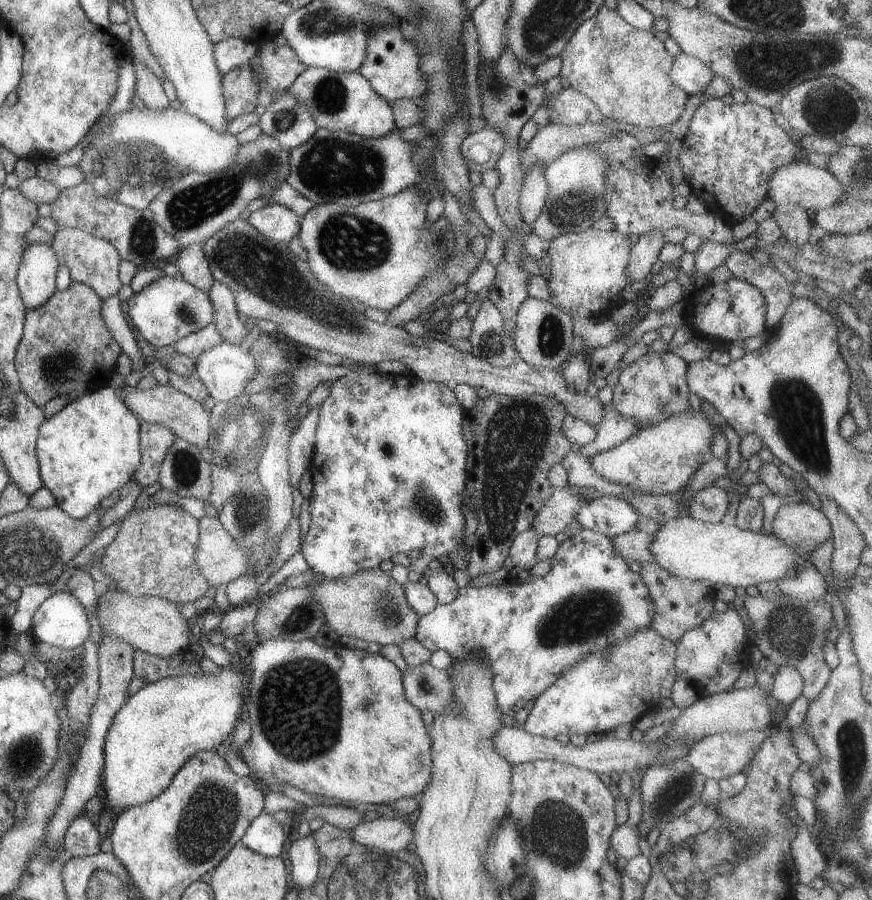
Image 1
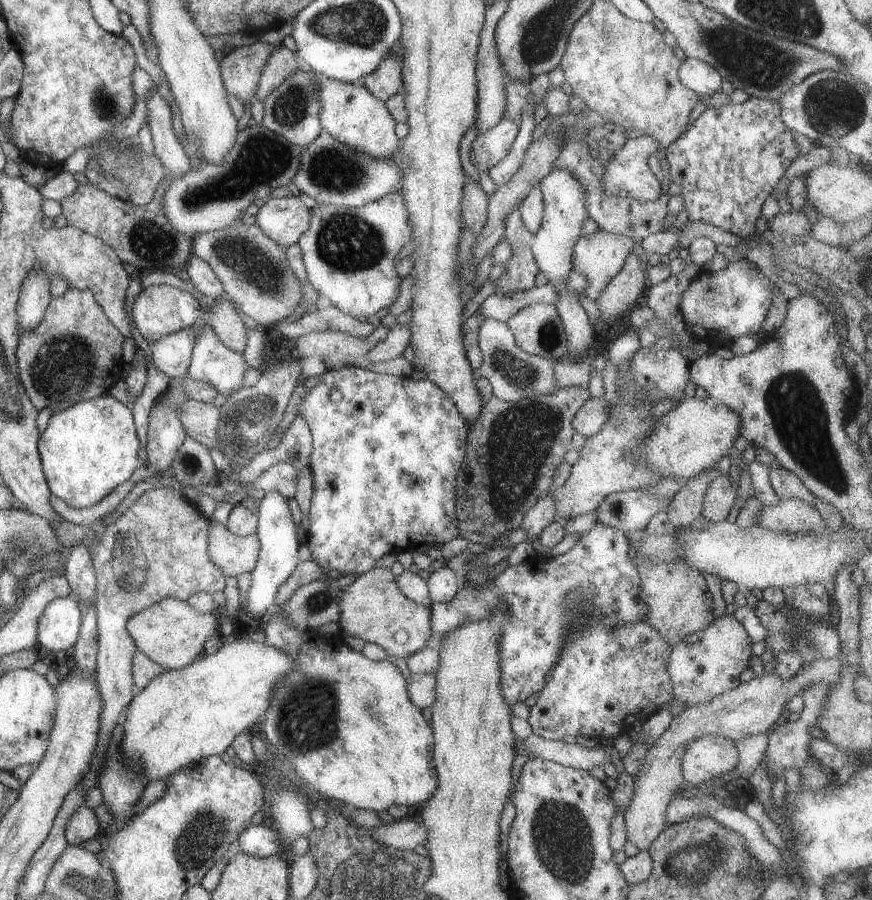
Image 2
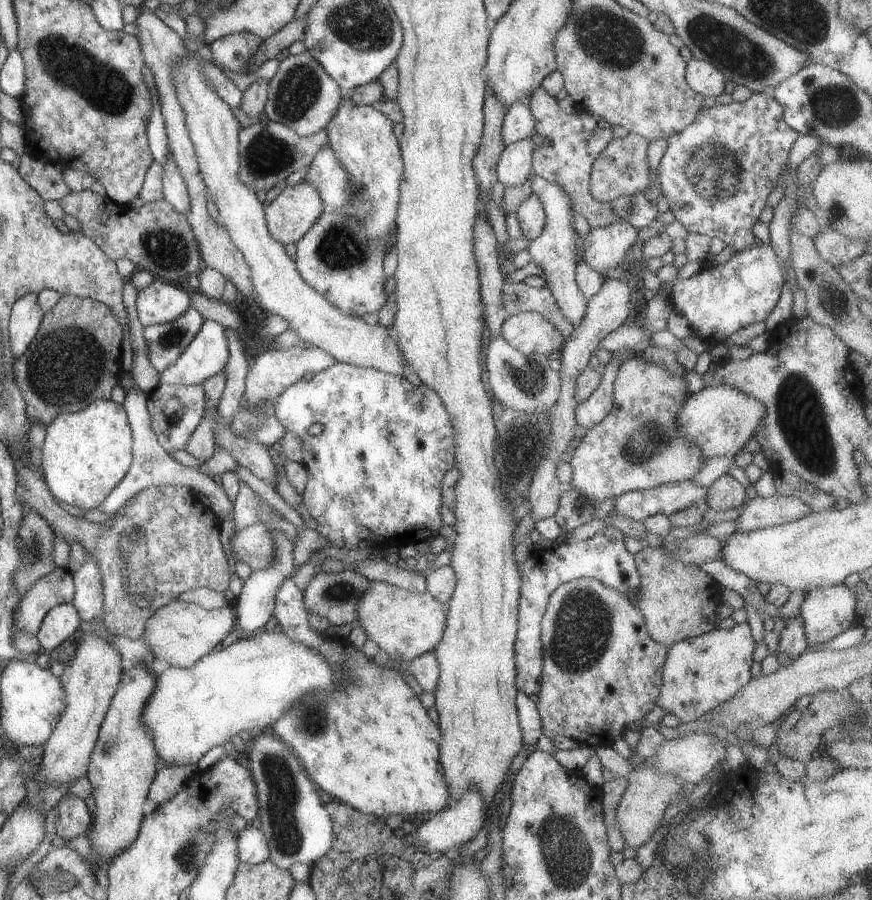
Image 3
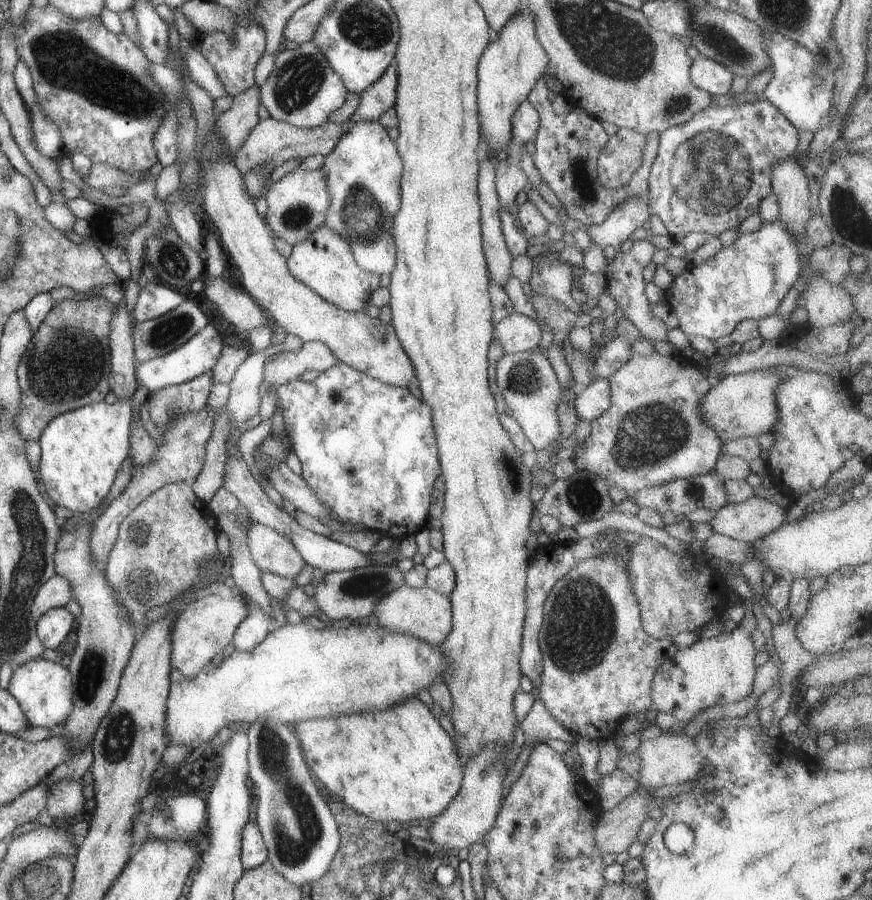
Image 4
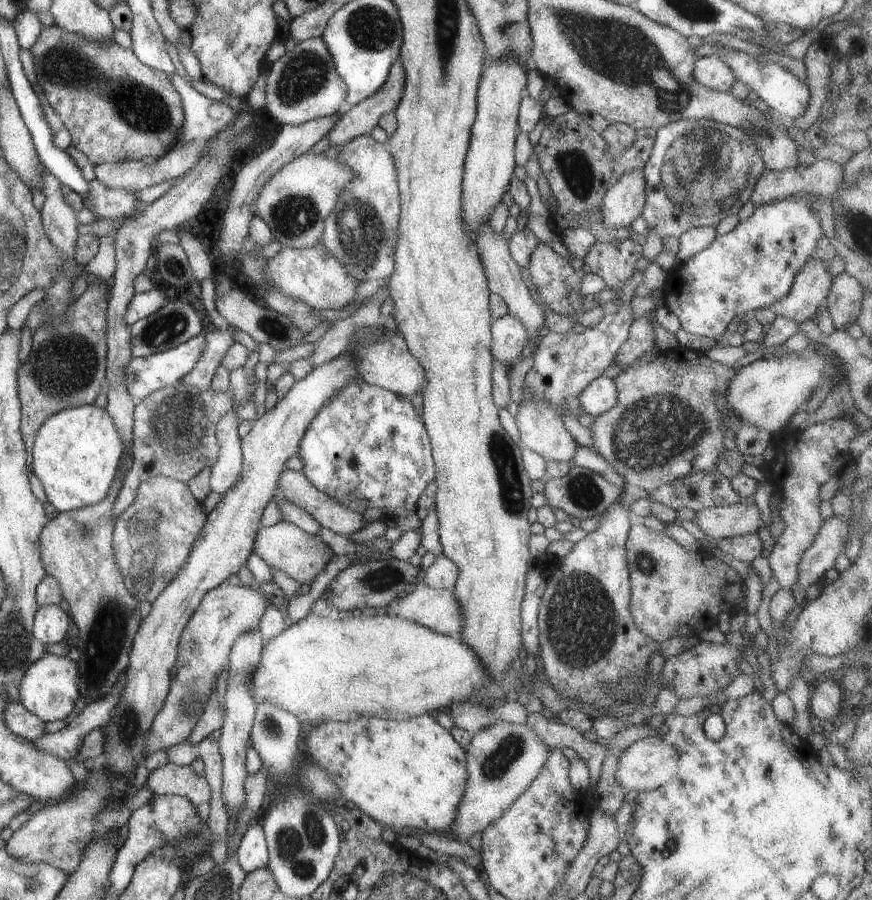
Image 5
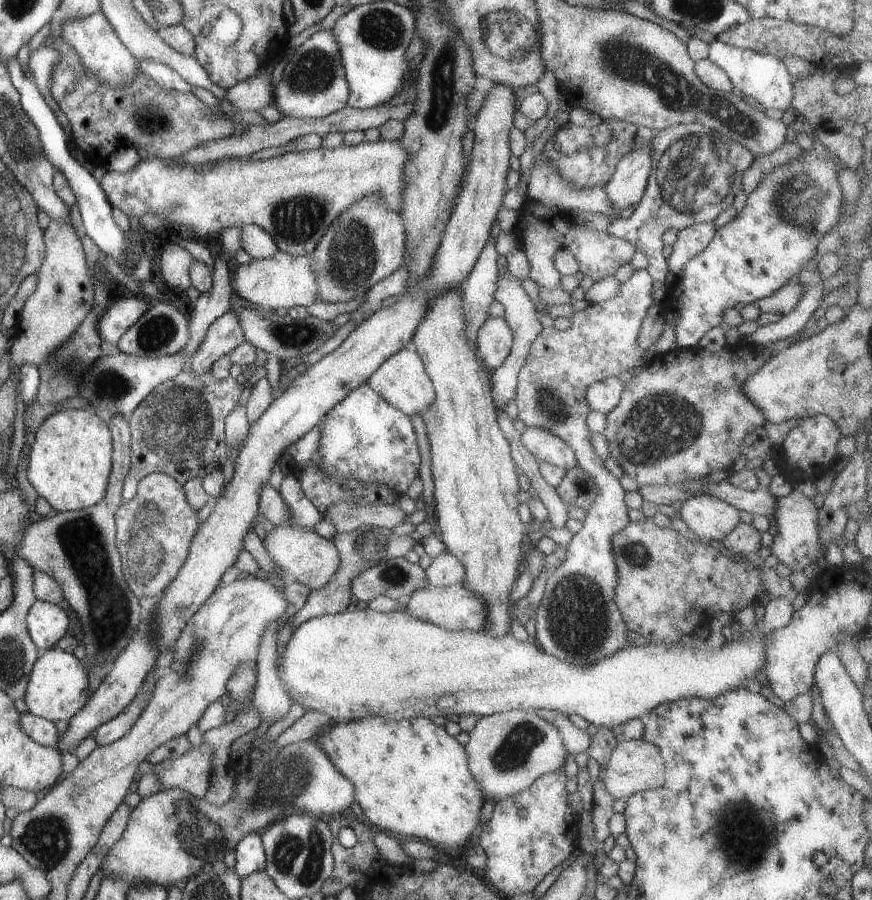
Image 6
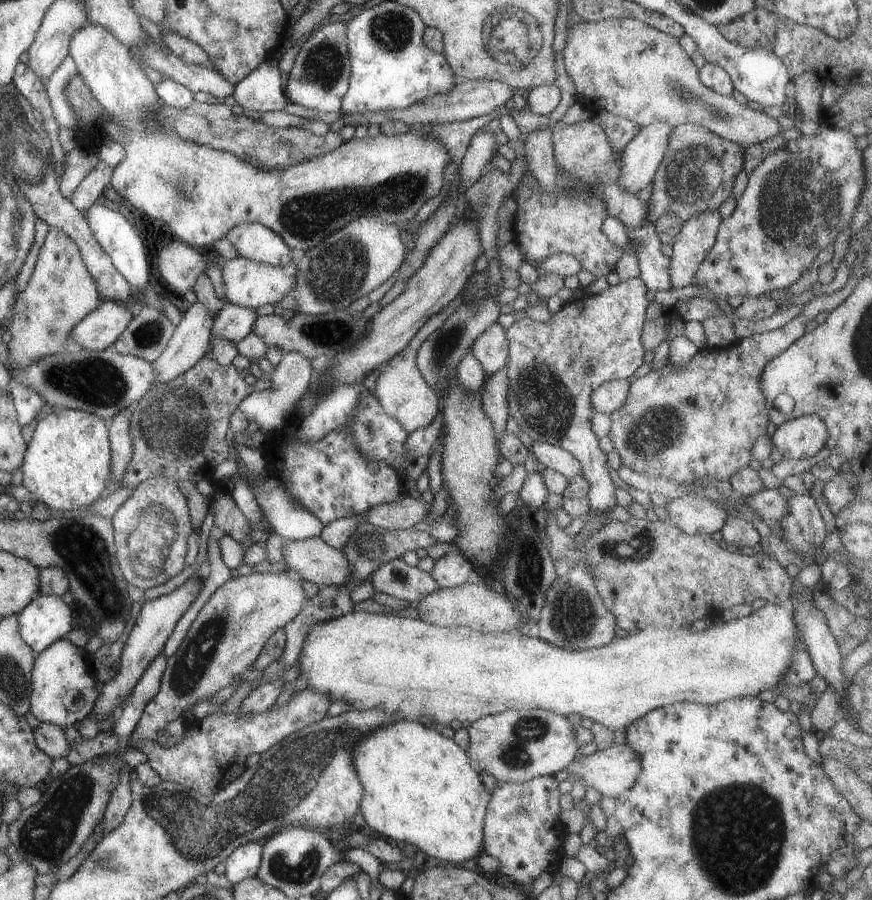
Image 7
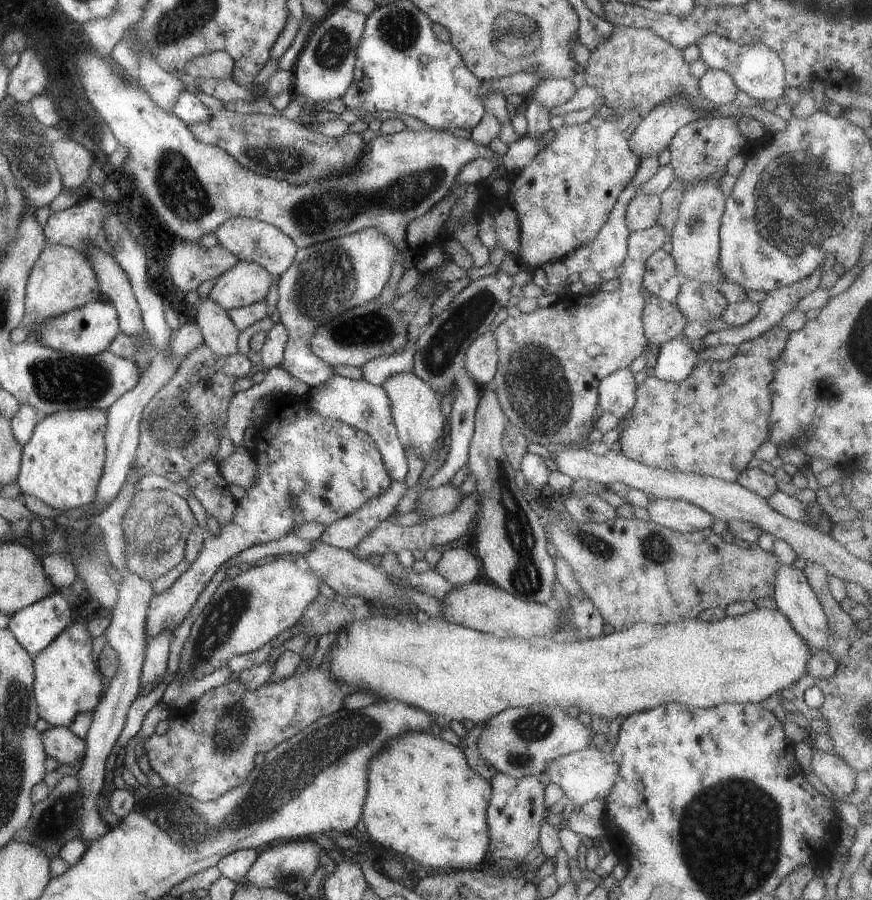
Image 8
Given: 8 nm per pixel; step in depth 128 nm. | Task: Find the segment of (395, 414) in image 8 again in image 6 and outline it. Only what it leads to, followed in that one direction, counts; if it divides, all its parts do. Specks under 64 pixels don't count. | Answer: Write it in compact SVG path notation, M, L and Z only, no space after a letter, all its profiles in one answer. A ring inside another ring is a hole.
M410 345L401 348L399 352L387 358L367 378L366 384L375 394L379 394L379 398L383 398L383 402L387 402L395 410L401 410L401 413L409 418L417 413L421 414L421 412L427 411L434 398L433 388L425 374L423 362Z

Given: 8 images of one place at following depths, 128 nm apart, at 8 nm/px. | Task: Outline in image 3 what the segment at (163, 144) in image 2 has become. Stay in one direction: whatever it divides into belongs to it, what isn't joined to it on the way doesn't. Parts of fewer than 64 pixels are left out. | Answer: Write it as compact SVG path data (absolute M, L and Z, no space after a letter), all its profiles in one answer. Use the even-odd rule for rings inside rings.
M167 151L162 162L162 197L176 210L176 213L185 216L189 212L189 195L183 182L177 163L173 155Z

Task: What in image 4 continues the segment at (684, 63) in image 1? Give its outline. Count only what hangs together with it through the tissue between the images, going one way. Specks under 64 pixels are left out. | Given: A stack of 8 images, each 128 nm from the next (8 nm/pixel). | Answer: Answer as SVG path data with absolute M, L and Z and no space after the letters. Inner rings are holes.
M701 56L690 64L688 75L695 88L700 88L713 96L727 94L733 77L721 64Z

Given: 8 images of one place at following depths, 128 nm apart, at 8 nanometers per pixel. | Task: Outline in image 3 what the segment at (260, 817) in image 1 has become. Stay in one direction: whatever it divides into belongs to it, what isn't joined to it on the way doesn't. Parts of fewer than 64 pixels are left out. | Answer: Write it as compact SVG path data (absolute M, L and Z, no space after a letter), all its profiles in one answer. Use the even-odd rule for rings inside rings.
M245 826L236 836L236 855L241 863L254 865L268 858L270 850L265 835L252 826Z

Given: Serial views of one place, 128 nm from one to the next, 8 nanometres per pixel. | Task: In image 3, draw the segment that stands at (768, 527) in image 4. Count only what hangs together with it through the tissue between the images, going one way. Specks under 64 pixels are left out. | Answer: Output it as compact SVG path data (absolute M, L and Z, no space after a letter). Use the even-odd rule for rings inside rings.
M775 493L770 497L747 499L741 514L735 520L735 533L746 533L763 527L772 527L808 515L812 510L795 497Z

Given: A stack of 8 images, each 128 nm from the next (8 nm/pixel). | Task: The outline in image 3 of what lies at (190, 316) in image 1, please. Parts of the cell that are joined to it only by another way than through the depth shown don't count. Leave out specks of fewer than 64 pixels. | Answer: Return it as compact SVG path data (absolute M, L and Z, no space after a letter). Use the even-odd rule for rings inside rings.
M155 278L136 294L136 312L143 328L175 320L189 306L190 298L185 291Z

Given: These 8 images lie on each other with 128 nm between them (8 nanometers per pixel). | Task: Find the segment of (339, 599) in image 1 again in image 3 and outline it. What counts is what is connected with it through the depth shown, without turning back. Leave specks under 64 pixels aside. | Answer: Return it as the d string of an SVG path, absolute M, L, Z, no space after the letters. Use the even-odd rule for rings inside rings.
M370 581L372 585L364 590L356 604L356 625L363 628L380 650L387 654L390 662L407 663L413 657L425 651L433 651L435 645L440 641L445 626L446 607L435 600L429 593L415 594L411 591L400 589L398 586L390 585L383 581Z

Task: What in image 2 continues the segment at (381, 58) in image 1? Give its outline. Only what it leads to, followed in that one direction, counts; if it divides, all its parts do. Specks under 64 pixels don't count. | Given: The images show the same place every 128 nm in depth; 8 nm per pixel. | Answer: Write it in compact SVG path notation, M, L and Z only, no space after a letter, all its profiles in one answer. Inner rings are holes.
M389 54L382 58L381 64L374 71L359 78L359 84L363 85L373 97L385 101L397 91L402 90L402 60L401 55L394 57Z

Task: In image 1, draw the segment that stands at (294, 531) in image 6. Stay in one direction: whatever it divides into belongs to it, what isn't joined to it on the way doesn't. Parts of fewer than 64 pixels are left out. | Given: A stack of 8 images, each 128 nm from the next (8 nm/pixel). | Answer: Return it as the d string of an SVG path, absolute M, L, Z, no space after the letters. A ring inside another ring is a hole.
M217 518L198 519L198 542L194 544L190 562L198 569L211 587L227 584L246 572L251 548L243 549L225 532Z

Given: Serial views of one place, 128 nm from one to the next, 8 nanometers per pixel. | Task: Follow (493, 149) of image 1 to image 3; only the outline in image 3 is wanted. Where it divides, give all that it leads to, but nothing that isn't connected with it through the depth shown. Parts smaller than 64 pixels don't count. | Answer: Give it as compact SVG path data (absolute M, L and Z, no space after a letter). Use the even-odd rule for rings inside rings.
M513 101L504 112L500 137L504 145L528 137L534 130L534 120L528 106Z

